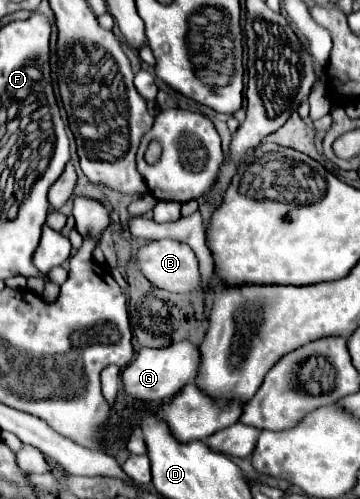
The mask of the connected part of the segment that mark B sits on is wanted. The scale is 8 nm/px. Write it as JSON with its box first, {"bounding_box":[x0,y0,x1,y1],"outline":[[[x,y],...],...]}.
{"bounding_box":[138,239,200,293],"outline":[[[160,239],[160,241],[150,241],[138,251],[138,267],[144,275],[148,275],[148,281],[152,285],[172,291],[172,293],[196,293],[200,289],[200,271],[198,271],[198,259],[194,251],[174,239]]]}

